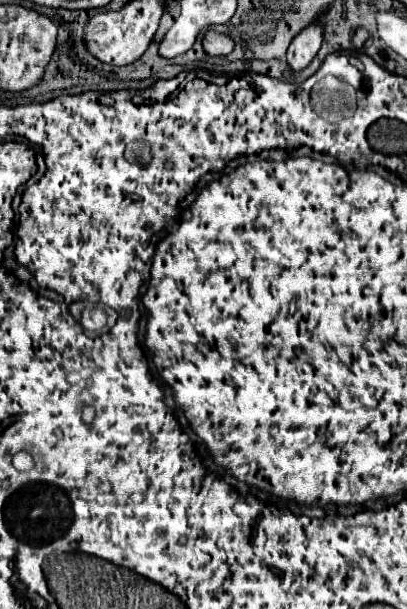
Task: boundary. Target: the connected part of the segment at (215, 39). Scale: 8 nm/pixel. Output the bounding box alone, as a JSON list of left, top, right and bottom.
[202,29,234,57]

